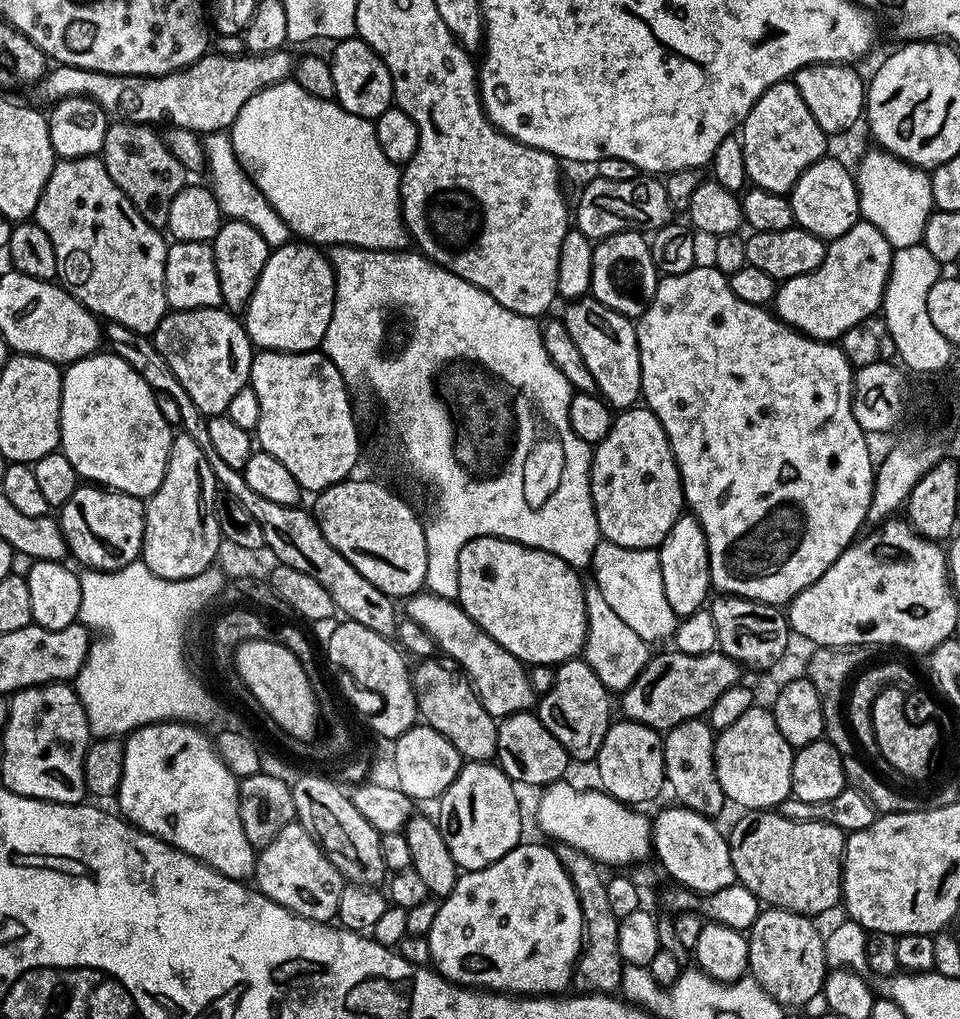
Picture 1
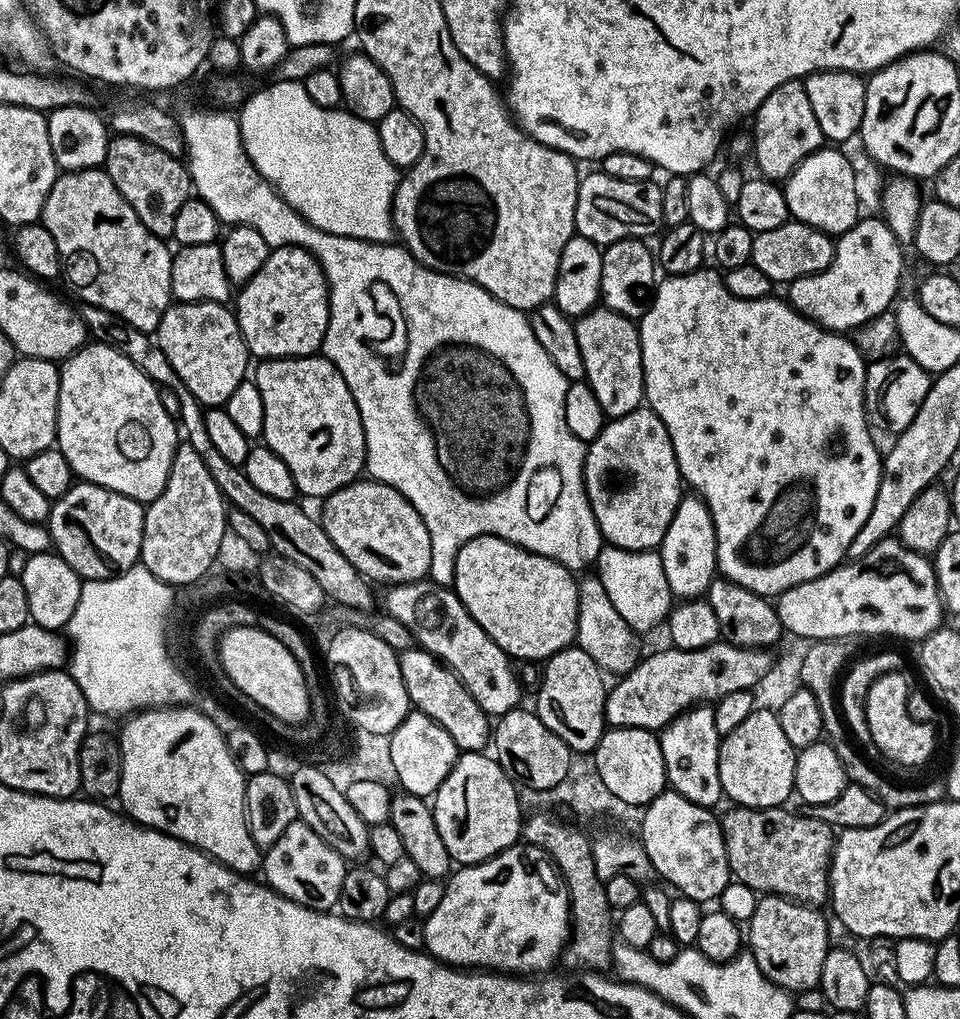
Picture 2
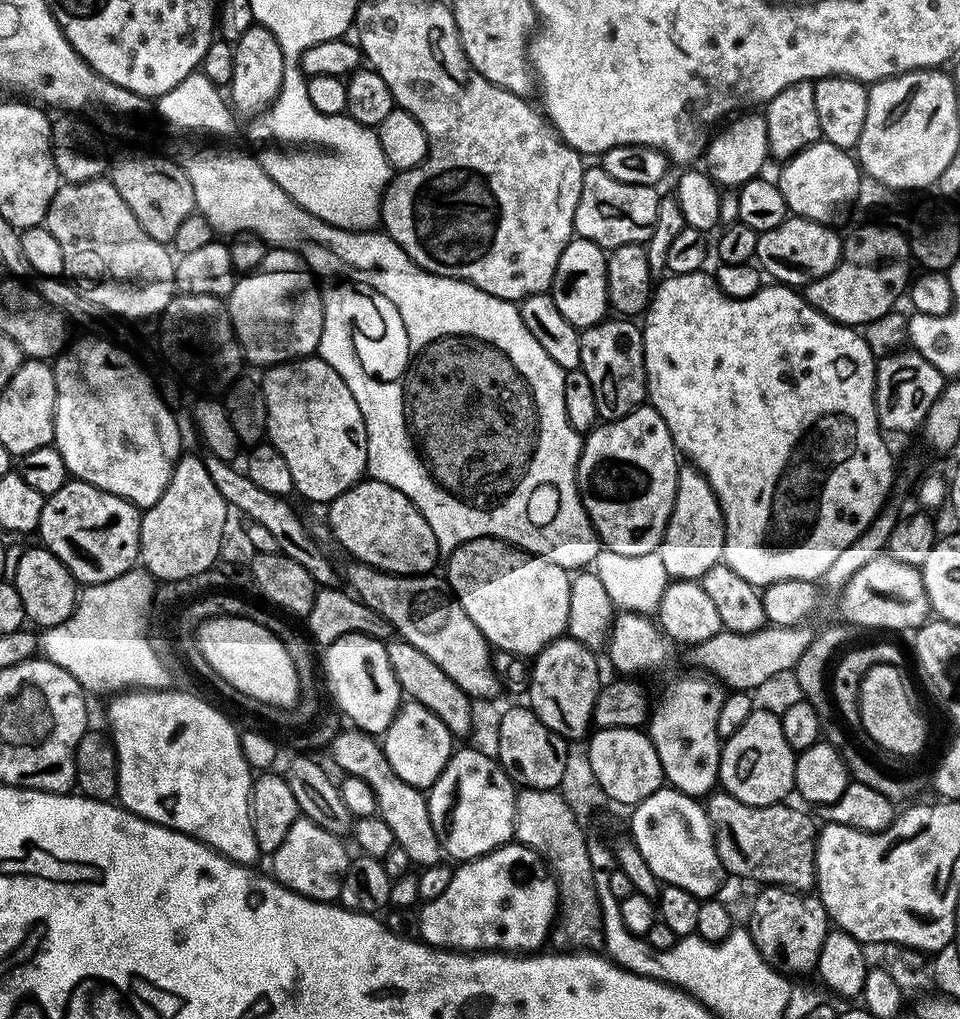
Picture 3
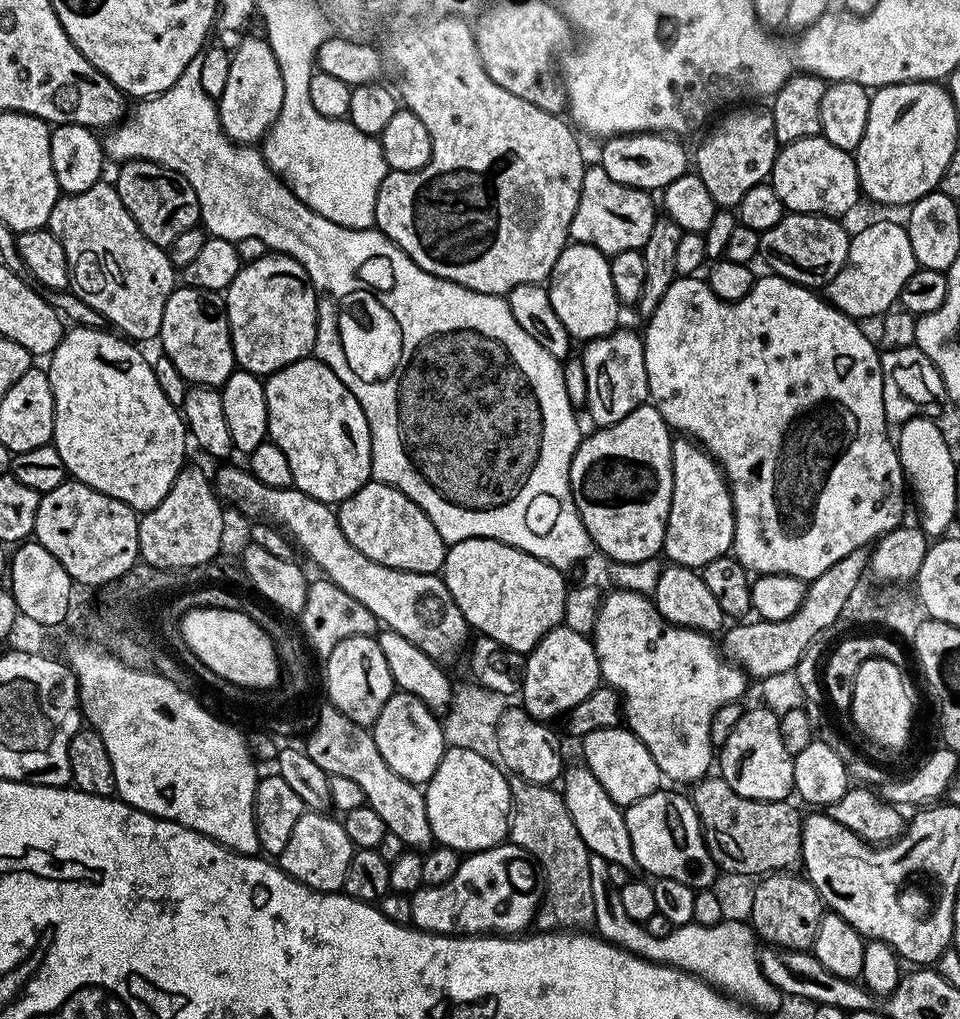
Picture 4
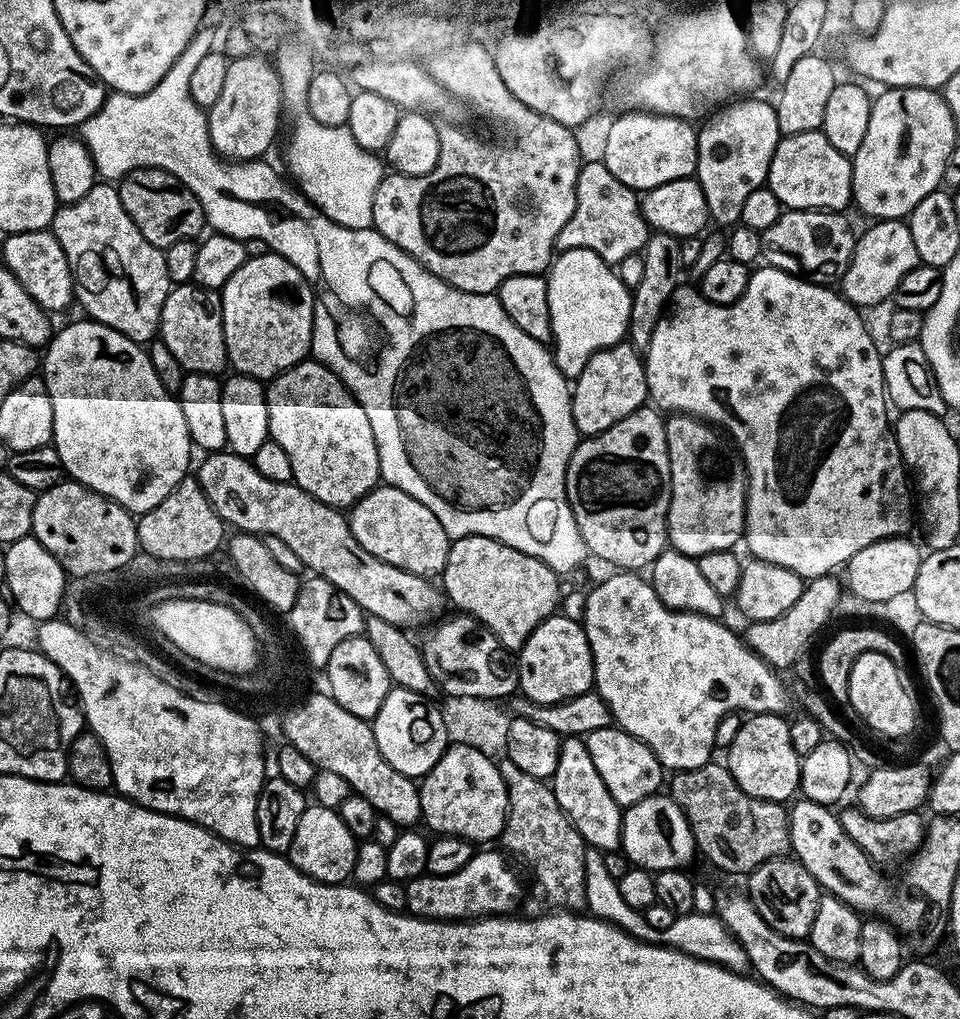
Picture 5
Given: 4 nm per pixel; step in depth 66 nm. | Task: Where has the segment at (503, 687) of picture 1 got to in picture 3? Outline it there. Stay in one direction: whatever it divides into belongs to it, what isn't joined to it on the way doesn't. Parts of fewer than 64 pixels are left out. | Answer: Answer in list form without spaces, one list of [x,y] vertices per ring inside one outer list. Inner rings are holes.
[[[352,562],[349,565],[347,587],[367,608],[382,614],[382,618],[392,624],[399,639],[422,650],[434,666],[442,666],[442,670],[446,670],[446,674],[450,674],[473,701],[501,695],[502,685],[492,668],[493,649],[482,630],[470,622],[470,614],[462,610],[447,579],[440,577],[439,580],[436,574],[395,576],[378,572],[368,564]]]

